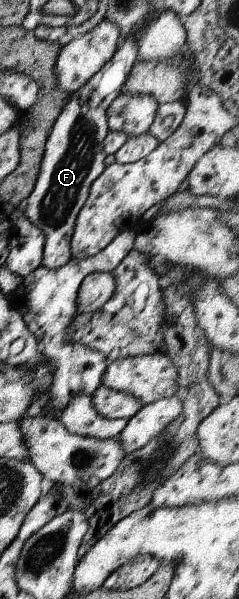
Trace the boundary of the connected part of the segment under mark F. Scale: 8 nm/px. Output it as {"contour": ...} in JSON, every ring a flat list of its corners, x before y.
{"contour":[[127,34,119,40,115,54,103,64,96,74,75,92,69,94,68,100,51,126,44,145,43,156,39,166,33,190,23,207,23,215,31,225,37,226,44,236,41,266,55,270,67,264,70,257,70,239,75,227,79,210,88,196,91,182,103,172,106,157,101,150,101,142,107,132,105,112,119,92,136,62,137,34]]}

